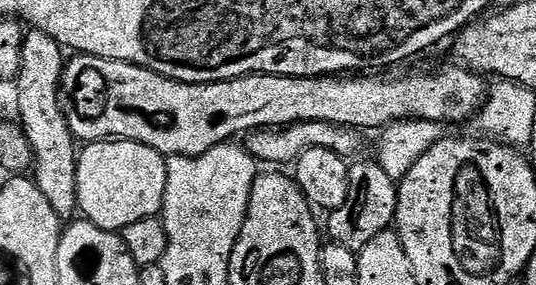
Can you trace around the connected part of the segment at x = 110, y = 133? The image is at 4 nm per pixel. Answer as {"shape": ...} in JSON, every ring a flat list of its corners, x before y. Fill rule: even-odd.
{"shape":[[89,54,73,57,64,67,60,81,60,103,72,129,73,139,81,143,123,140,146,144,154,152,178,158,197,158,210,148,231,143,241,134,265,128,287,128,298,122,329,122,332,126,353,131,376,130,394,122,464,122,484,104,485,79,466,66,451,64,429,74,404,74,401,78,368,78,372,76,325,76,322,78,287,78,277,74,247,74,229,82,179,82,135,66]]}

